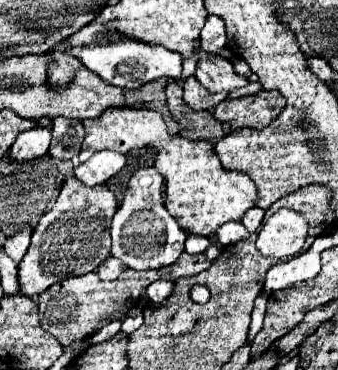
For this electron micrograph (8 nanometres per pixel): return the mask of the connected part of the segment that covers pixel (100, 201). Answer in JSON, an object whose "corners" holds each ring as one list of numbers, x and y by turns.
{"corners":[[69,177,55,201,55,205,39,219,39,225,33,231,29,251,19,263,17,279,21,295,33,297,51,285,73,277,97,271,111,251,111,219,119,203,107,185,85,187,79,179]]}

